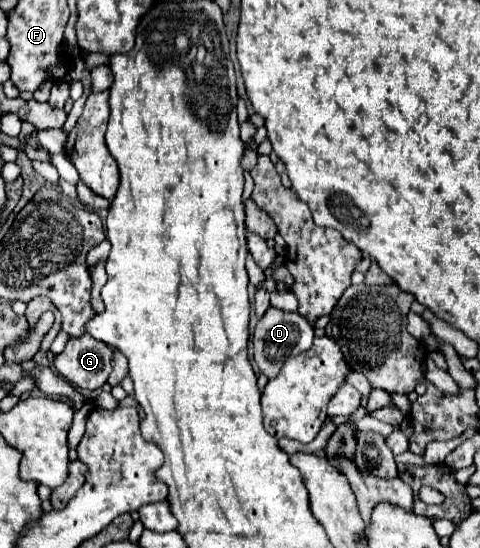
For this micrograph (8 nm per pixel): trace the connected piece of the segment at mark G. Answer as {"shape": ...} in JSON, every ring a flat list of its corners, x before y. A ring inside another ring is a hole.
{"shape":[[91,335,71,337,63,353,55,355,53,365,77,389,95,391,107,383,111,373,111,347]]}

